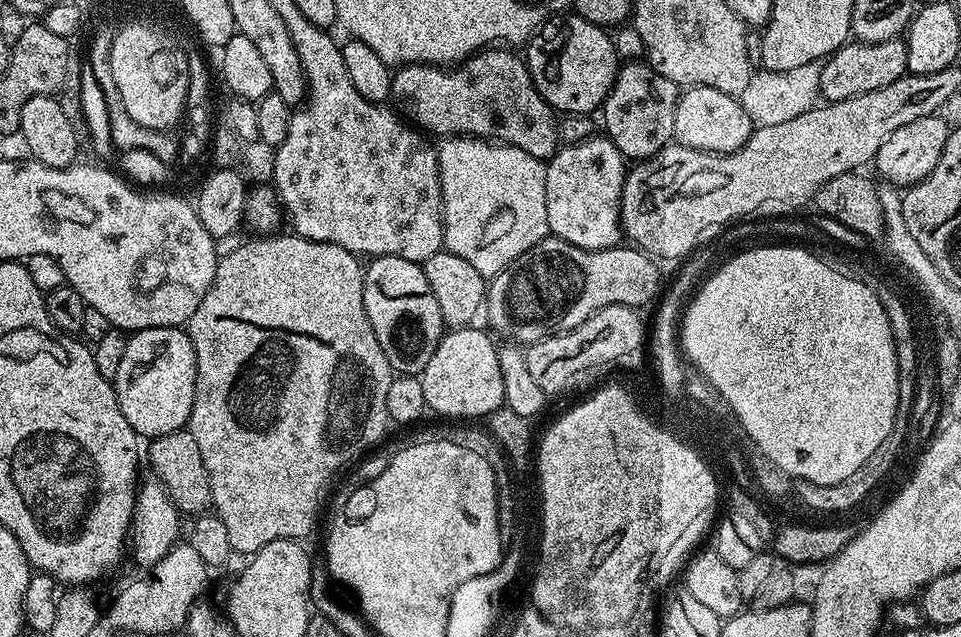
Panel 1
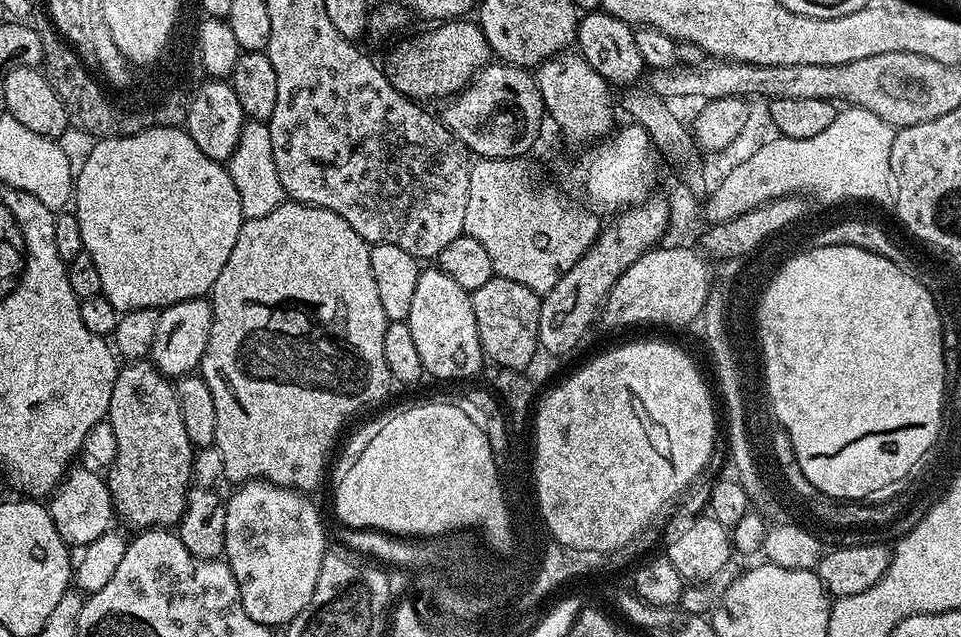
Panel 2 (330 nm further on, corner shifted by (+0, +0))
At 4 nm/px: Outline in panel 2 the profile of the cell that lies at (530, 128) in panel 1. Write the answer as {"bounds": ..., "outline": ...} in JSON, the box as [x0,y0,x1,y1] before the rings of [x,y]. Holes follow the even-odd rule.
{"bounds":[382,18,491,102],"outline":[[[464,18],[445,21],[420,36],[398,43],[382,60],[382,67],[394,90],[417,102],[426,98],[448,98],[463,91],[465,85],[489,63],[491,48],[479,23]]]}

